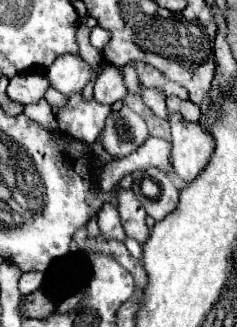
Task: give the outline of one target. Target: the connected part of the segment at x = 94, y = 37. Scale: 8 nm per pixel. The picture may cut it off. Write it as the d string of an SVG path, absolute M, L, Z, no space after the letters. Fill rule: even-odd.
M96 26L96 28L92 30L92 34L90 34L90 42L92 42L92 46L98 48L98 50L102 50L102 48L108 44L108 40L110 40L110 32L104 30L104 28L100 28L100 26Z

